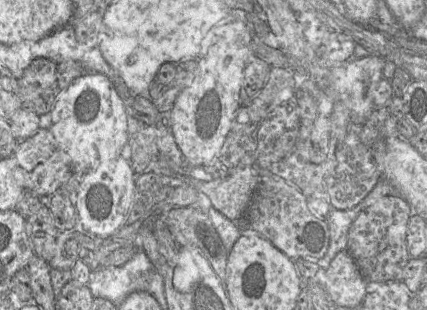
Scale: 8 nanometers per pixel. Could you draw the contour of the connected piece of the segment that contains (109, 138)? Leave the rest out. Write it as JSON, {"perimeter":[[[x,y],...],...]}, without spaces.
{"perimeter":[[[87,72],[75,79],[57,98],[50,111],[50,131],[58,145],[68,154],[73,168],[92,170],[103,161],[116,159],[130,140],[127,111],[116,84],[108,76]]]}

